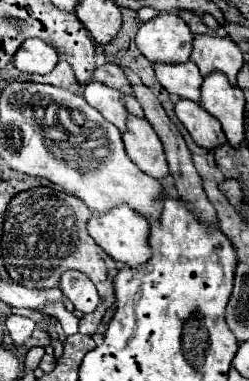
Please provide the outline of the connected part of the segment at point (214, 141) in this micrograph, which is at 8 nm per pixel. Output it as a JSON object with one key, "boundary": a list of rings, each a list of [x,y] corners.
{"boundary":[[[179,99],[175,105],[175,113],[199,147],[213,151],[227,141],[219,121],[213,119],[213,115],[209,115],[199,103]]]}

